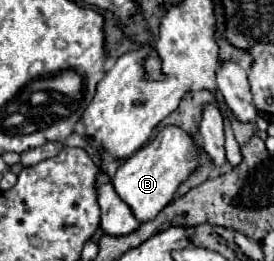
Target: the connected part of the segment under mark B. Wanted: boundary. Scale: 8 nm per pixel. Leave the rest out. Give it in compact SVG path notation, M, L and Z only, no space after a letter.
M165 125L157 137L135 151L115 173L113 185L117 195L131 207L137 221L149 221L155 219L155 215L173 199L179 185L187 181L203 161L203 151L195 143L195 139L185 133L177 125Z

